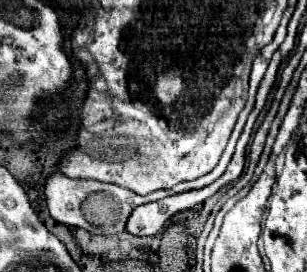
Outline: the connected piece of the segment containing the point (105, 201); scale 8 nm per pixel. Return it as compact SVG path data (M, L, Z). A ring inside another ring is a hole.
M54 172L46 178L44 194L46 194L46 204L50 210L50 216L56 222L66 224L66 226L84 228L92 234L118 234L124 230L132 208L168 196L166 190L156 190L152 194L138 196L136 192L116 186L116 184L106 184L106 182L96 182L96 180L76 180L76 178L68 178L60 172Z

